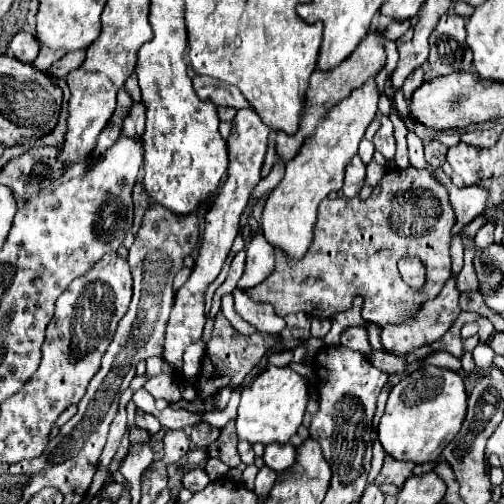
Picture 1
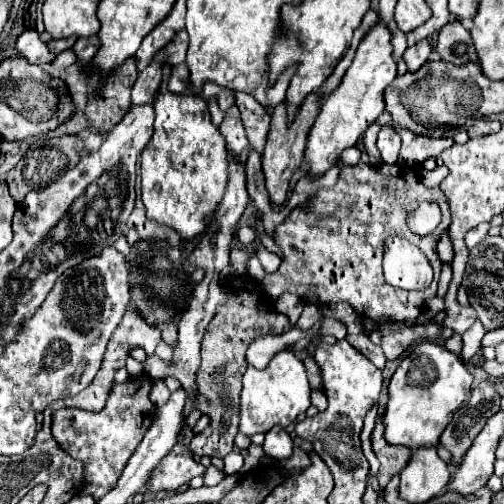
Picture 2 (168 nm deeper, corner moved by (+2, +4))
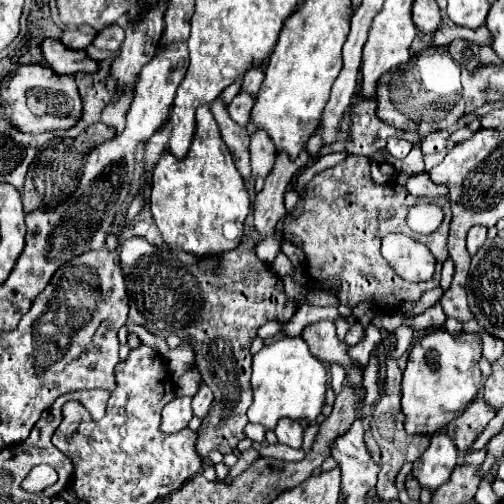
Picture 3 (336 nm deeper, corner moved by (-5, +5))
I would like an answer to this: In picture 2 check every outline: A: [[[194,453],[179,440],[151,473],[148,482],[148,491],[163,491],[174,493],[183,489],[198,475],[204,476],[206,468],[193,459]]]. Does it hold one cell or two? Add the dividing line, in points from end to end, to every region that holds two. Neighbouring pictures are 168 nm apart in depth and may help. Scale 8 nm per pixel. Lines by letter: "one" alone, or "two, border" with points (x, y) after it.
A: one

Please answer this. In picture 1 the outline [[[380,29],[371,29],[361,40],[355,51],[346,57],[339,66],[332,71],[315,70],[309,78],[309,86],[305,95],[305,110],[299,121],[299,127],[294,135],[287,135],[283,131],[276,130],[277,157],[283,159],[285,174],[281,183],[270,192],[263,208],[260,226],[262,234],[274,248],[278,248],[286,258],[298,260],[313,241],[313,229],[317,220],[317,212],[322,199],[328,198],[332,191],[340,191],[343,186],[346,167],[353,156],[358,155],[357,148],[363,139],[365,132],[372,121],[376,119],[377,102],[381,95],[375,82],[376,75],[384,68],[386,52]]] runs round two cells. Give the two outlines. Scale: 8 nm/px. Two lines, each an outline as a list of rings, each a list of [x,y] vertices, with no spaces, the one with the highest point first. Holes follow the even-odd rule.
[[[371,29],[369,33],[361,40],[355,51],[346,57],[339,66],[332,71],[315,70],[309,78],[309,86],[305,95],[305,110],[299,121],[299,127],[294,135],[287,135],[283,131],[276,130],[276,152],[277,157],[283,159],[284,162],[290,161],[295,157],[298,149],[301,148],[303,142],[314,130],[316,124],[320,123],[325,118],[326,111],[331,109],[332,105],[341,101],[348,96],[353,89],[363,85],[364,81],[376,77],[376,75],[384,68],[386,52],[384,49],[383,39],[380,29]]]
[[[375,77],[364,81],[363,85],[326,111],[325,118],[316,124],[295,157],[286,161],[285,177],[270,192],[260,220],[262,234],[268,243],[278,248],[286,258],[301,259],[311,246],[319,205],[332,191],[342,189],[346,167],[353,156],[358,155],[359,143],[376,119],[379,95],[381,91]]]

